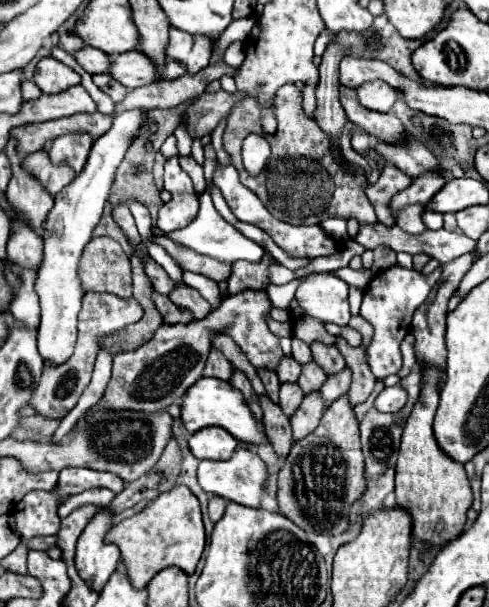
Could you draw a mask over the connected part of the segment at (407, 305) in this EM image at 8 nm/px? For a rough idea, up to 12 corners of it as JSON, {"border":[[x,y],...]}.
{"border":[[401,264],[373,276],[361,316],[375,378],[401,370],[399,344],[441,278]]}

